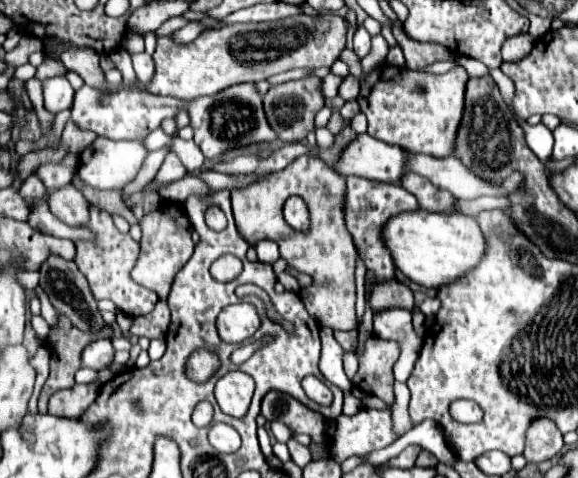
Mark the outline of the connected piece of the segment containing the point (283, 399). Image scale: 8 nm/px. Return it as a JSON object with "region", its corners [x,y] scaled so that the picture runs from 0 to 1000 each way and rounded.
{"region":[[[467,818],[453,835],[453,868],[464,881],[495,885],[505,897],[505,906],[533,906],[540,923],[554,923],[561,914],[557,868],[529,856],[526,847],[509,839],[502,826]]]}

